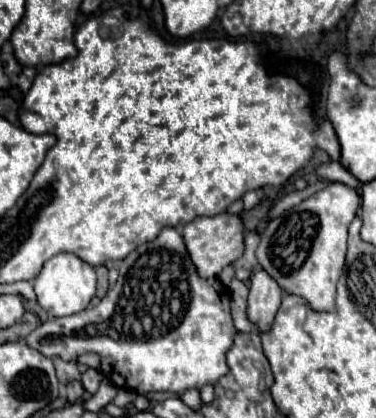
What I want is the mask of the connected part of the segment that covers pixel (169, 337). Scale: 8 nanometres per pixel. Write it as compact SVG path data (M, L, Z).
M166 227L150 243L138 245L126 259L120 261L118 281L104 299L80 313L68 317L56 317L44 321L34 329L26 343L40 351L46 357L66 357L74 361L82 353L96 353L102 361L102 373L118 387L132 389L136 393L152 391L170 391L182 395L186 389L202 389L206 383L216 383L222 375L228 373L226 351L232 345L236 327L230 315L230 293L216 277L200 277L188 251L182 235L174 227Z

